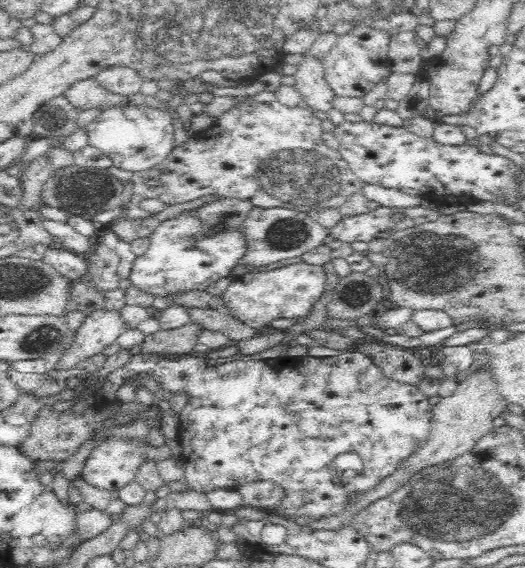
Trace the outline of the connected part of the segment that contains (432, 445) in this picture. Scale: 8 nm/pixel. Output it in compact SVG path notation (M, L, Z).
M489 365L478 373L470 375L466 380L457 384L456 391L452 395L440 398L439 402L431 409L431 429L428 440L414 454L405 459L403 466L399 466L398 469L395 469L388 477L385 477L378 485L374 485L368 491L350 497L348 503L344 505L344 509L340 509L336 515L312 519L309 523L310 529L328 529L328 531L340 529L342 525L350 524L359 511L400 489L400 486L403 486L421 469L463 456L467 451L472 450L480 437L494 428L492 421L499 417L503 410L506 410L507 404L502 394L497 392L496 382L491 375Z

